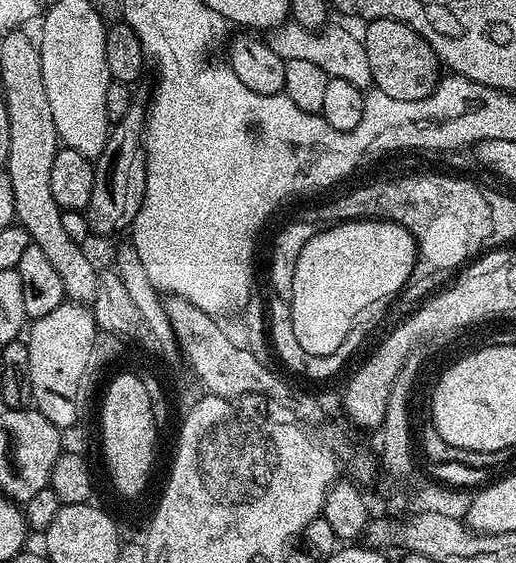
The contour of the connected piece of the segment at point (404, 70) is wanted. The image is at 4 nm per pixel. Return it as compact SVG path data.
M373 18L361 30L363 47L373 68L374 89L393 96L393 100L421 100L435 91L441 77L441 63L433 48L415 29L392 18Z

